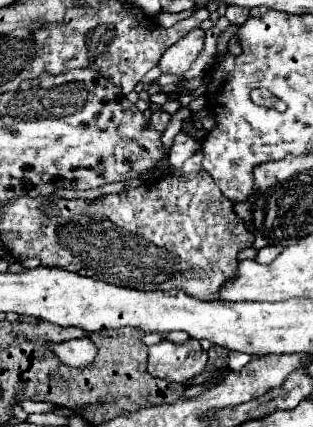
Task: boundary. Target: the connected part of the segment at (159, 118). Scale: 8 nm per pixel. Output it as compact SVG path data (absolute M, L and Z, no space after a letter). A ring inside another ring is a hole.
M154 112L152 114L152 118L150 118L150 124L158 130L158 132L164 132L166 128L168 128L168 124L170 124L170 120L172 120L172 116L168 114L168 112Z

